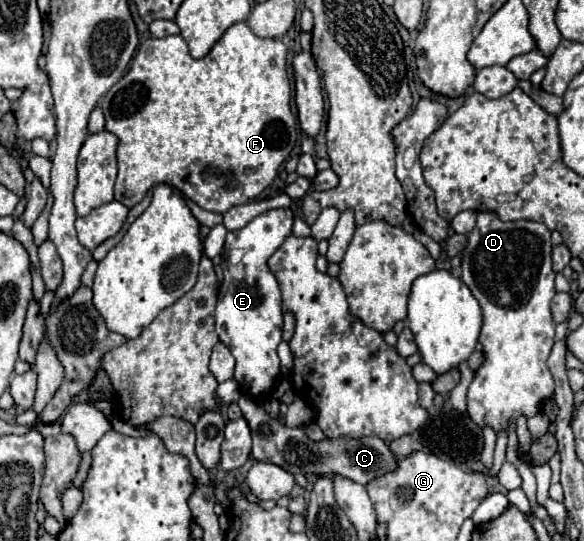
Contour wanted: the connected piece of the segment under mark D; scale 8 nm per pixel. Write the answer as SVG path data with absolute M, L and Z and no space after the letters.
M478 212L474 230L468 234L468 244L462 252L462 282L480 302L484 322L480 344L484 346L484 364L476 370L468 388L468 414L480 426L492 426L496 432L506 428L510 418L520 414L532 416L542 408L542 400L554 394L554 380L546 366L546 358L554 346L554 320L550 304L554 290L551 232L542 222L516 220L502 222L494 212Z

